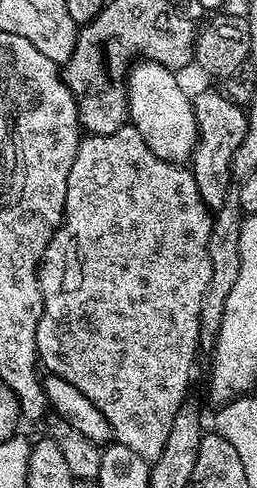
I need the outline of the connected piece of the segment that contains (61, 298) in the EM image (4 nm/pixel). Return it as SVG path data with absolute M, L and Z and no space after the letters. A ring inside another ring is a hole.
M127 125L116 129L116 133L107 135L86 135L78 144L76 161L72 161L72 173L68 173L66 213L52 241L48 241L38 269L38 287L42 290L42 316L36 329L36 349L41 366L49 374L64 377L68 385L76 385L76 389L80 389L80 393L84 393L84 397L88 397L88 401L92 401L92 405L96 405L96 409L100 409L100 413L108 417L114 439L149 461L164 453L164 441L168 441L172 421L176 421L176 413L188 399L186 390L190 387L190 370L194 367L194 354L200 351L200 301L212 277L212 261L208 257L211 222L212 212L204 205L196 189L193 170L181 163L169 163L156 157L156 153L152 153L152 149L144 145L144 137L140 137L134 127Z

